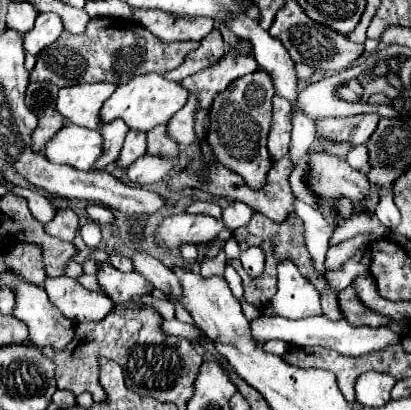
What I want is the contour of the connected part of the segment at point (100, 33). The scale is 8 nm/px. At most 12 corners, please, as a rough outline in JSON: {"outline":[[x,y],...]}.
{"outline":[[92,18],[36,56],[32,82],[116,82],[178,68],[198,42]]}

